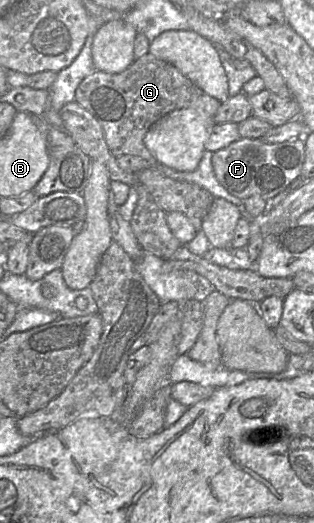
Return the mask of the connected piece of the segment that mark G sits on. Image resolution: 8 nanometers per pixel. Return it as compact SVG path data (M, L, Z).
M150 53L134 59L133 63L120 73L95 71L85 77L75 91L75 102L91 113L100 123L107 147L114 157L124 154L136 155L156 167L159 164L144 144L149 128L161 117L181 108L193 108L208 119L213 119L221 102L197 87L189 78L169 62L160 60Z

